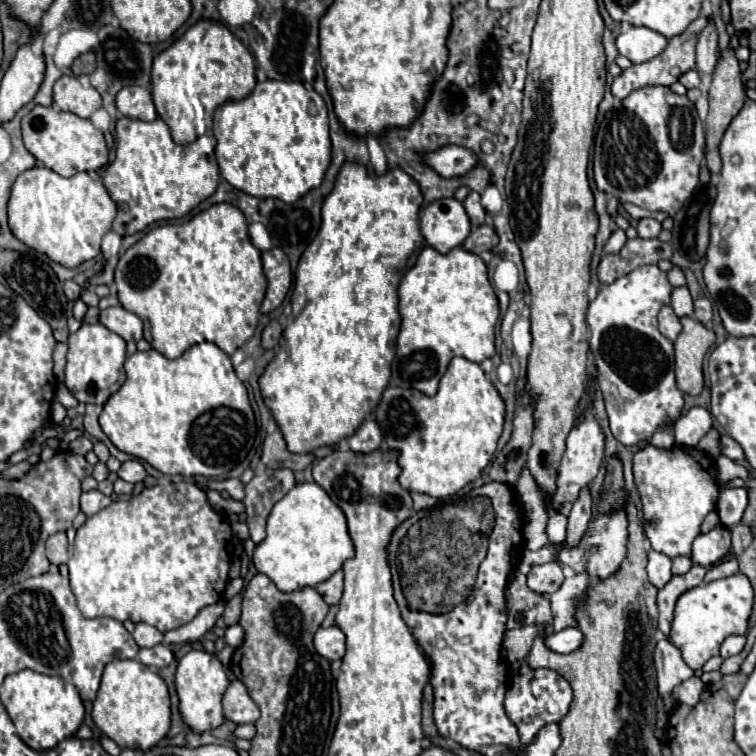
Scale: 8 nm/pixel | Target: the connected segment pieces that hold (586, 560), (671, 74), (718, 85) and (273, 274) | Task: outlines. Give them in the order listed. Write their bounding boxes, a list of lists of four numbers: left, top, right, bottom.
[[559,512,627,578],[611,30,697,100],[705,50,745,174],[261,248,293,314]]

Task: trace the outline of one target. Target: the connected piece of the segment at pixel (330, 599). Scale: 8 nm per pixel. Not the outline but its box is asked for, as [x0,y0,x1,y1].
[315,570,343,604]

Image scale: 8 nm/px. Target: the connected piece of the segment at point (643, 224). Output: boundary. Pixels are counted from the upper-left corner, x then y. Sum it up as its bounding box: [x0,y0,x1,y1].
[637,218,661,238]

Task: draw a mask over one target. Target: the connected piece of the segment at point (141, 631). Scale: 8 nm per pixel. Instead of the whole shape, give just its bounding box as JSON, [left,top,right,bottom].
[133,622,163,648]

